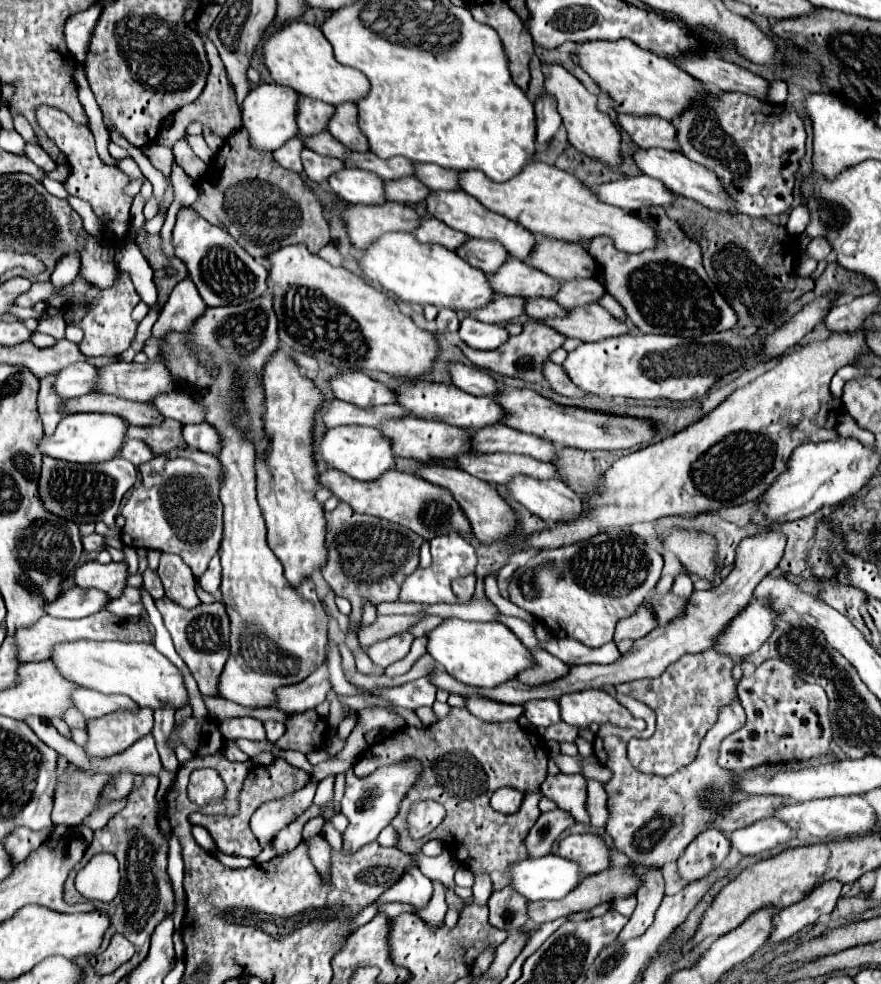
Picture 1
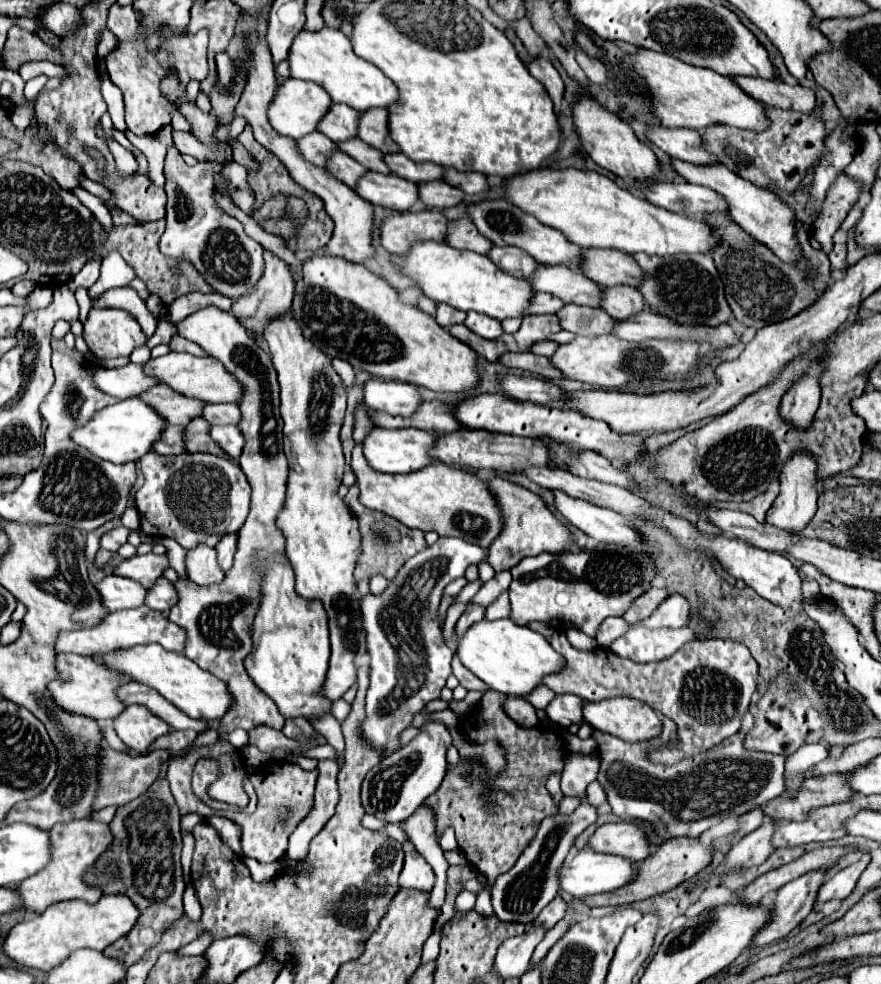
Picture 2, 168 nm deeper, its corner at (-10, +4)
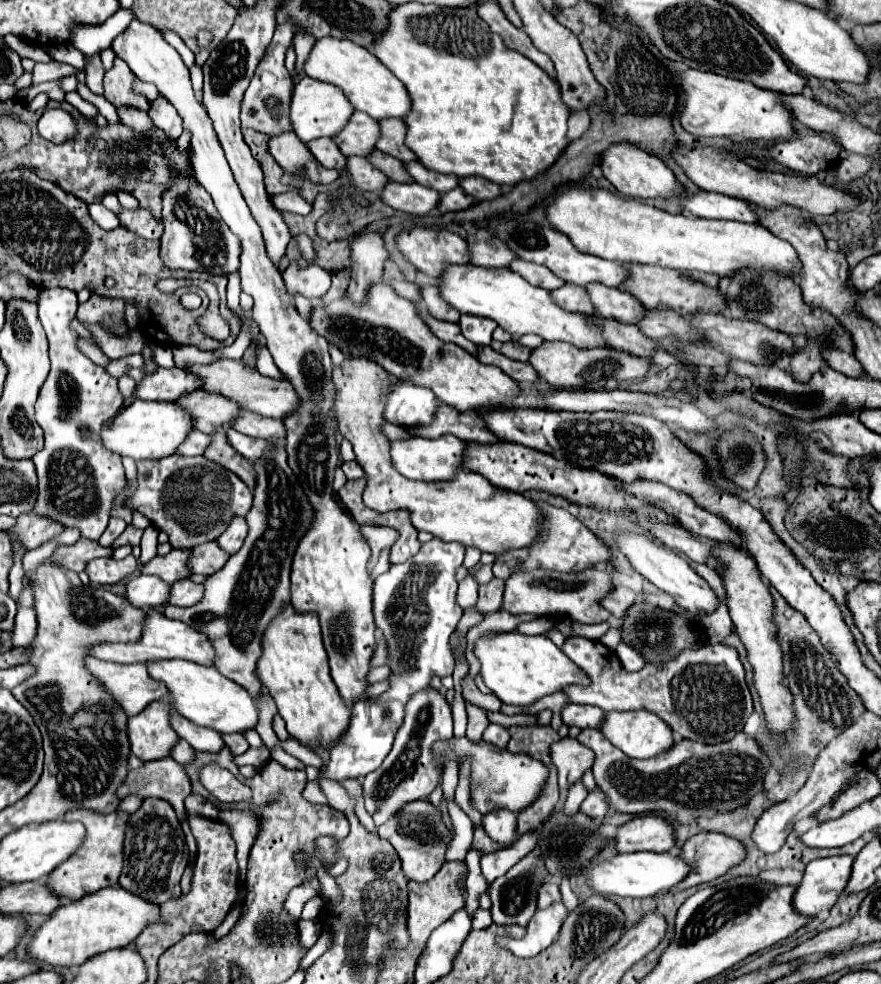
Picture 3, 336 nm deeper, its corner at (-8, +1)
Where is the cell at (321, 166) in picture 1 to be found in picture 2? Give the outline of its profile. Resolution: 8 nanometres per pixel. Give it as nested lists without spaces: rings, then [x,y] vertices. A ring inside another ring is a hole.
[[[334,152],[334,156],[330,156],[326,170],[342,180],[344,184],[348,184],[350,188],[356,188],[358,180],[364,176],[364,172],[368,172],[360,162],[356,162],[352,156],[348,156],[346,152]]]

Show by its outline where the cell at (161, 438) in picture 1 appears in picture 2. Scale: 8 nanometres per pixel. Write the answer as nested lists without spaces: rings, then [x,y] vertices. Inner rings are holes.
[[[196,418],[194,422],[190,422],[190,424],[186,426],[186,450],[188,450],[188,452],[208,452],[208,454],[216,454],[216,456],[230,458],[230,456],[226,456],[226,452],[212,440],[212,436],[210,436],[210,424],[208,424],[204,418]]]

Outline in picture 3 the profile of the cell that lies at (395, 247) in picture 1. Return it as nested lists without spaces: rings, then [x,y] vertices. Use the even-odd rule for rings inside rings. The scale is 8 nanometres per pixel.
[[[472,263],[466,265],[444,265],[444,271],[438,277],[438,289],[444,301],[460,313],[480,315],[494,319],[504,331],[514,337],[524,333],[536,333],[546,341],[566,341],[576,347],[608,347],[600,335],[600,329],[590,325],[584,313],[570,313],[560,309],[546,289],[530,285],[518,273],[508,269],[492,269],[492,267],[476,267]]]

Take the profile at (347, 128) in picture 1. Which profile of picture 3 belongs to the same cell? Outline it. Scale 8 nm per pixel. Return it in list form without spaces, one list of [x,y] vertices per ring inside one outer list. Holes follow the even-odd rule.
[[[380,119],[380,139],[376,143],[376,149],[382,153],[388,153],[402,163],[408,163],[414,157],[414,153],[404,145],[404,135],[406,135],[406,125],[400,119]]]

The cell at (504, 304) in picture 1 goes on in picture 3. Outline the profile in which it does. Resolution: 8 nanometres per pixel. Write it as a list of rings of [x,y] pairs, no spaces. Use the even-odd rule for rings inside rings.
[[[564,285],[560,289],[554,289],[550,291],[552,299],[558,303],[558,307],[564,307],[568,311],[580,311],[580,313],[594,313],[594,307],[584,291],[584,287],[578,287],[578,285]]]

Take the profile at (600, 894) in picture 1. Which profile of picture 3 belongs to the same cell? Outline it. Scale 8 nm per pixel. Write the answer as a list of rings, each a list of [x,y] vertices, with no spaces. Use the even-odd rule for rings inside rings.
[[[722,833],[692,835],[684,843],[680,853],[680,857],[684,857],[692,871],[688,873],[688,879],[682,879],[682,883],[672,889],[672,893],[724,875],[730,867],[738,865],[744,859],[744,855],[744,845],[734,837]]]

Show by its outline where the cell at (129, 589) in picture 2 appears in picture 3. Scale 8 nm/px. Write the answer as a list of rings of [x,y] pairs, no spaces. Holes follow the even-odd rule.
[[[134,575],[128,579],[128,589],[122,597],[128,599],[136,609],[150,609],[158,605],[162,607],[168,591],[170,585],[162,579],[156,579],[154,575]]]

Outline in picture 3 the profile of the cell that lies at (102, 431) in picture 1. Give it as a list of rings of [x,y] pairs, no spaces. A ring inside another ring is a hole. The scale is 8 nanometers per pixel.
[[[134,401],[112,419],[112,425],[102,427],[100,437],[104,447],[108,447],[108,451],[112,453],[118,453],[120,457],[132,457],[136,461],[162,459],[162,457],[174,455],[176,447],[186,439],[190,429],[192,429],[190,417],[184,415],[184,411],[180,411],[176,403]]]

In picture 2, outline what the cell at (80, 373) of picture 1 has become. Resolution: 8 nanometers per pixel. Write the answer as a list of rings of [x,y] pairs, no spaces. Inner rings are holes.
[[[126,364],[122,368],[92,368],[96,386],[120,400],[144,394],[148,388],[156,386],[156,376],[144,372],[144,364]]]

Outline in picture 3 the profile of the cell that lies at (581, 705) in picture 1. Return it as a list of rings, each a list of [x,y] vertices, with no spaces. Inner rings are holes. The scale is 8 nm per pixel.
[[[644,709],[640,711],[612,711],[604,713],[604,723],[600,725],[600,731],[606,735],[606,739],[618,747],[622,753],[634,759],[648,759],[654,757],[668,747],[672,747],[672,729],[654,713],[648,713]]]

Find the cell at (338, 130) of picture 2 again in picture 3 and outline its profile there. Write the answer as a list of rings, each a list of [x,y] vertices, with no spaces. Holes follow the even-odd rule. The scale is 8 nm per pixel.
[[[354,111],[352,119],[348,121],[348,127],[344,127],[344,131],[340,131],[340,135],[334,137],[334,141],[346,157],[348,155],[366,157],[374,149],[378,135],[380,135],[378,121],[366,113]]]

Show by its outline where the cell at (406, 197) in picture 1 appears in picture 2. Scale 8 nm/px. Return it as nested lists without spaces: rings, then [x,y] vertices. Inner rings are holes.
[[[444,180],[438,182],[430,182],[430,184],[420,184],[420,200],[428,206],[428,208],[452,208],[460,202],[464,202],[466,194],[460,188],[454,188],[450,184],[446,184]]]

